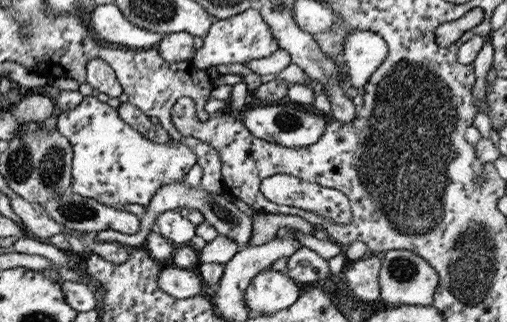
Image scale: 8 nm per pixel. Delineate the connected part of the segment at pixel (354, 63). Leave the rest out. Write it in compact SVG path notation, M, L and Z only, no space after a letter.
M349 31L341 47L342 59L347 67L348 84L360 91L370 80L371 73L387 58L383 38L373 31Z

